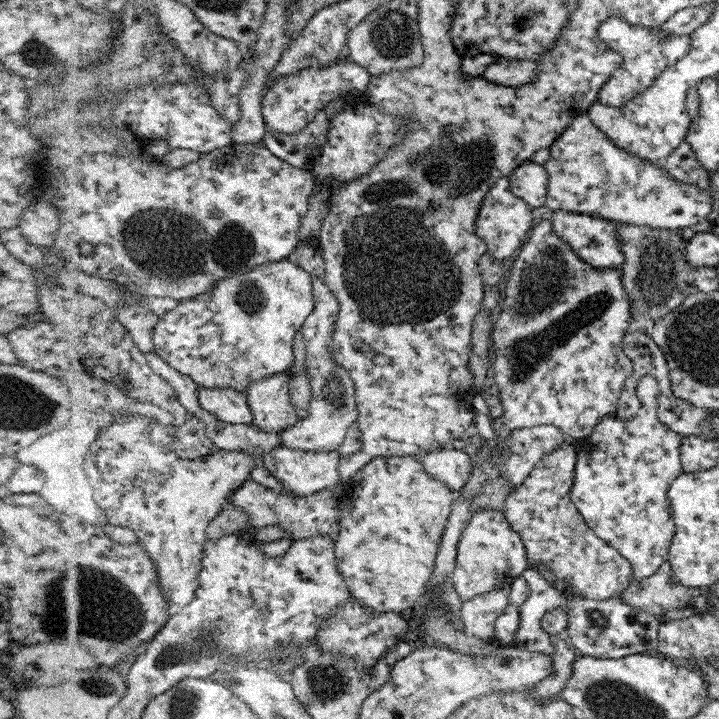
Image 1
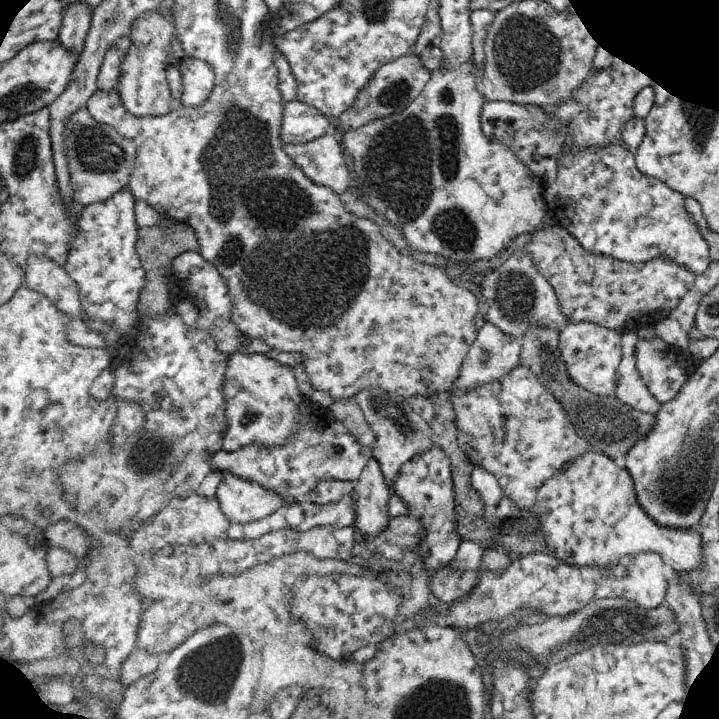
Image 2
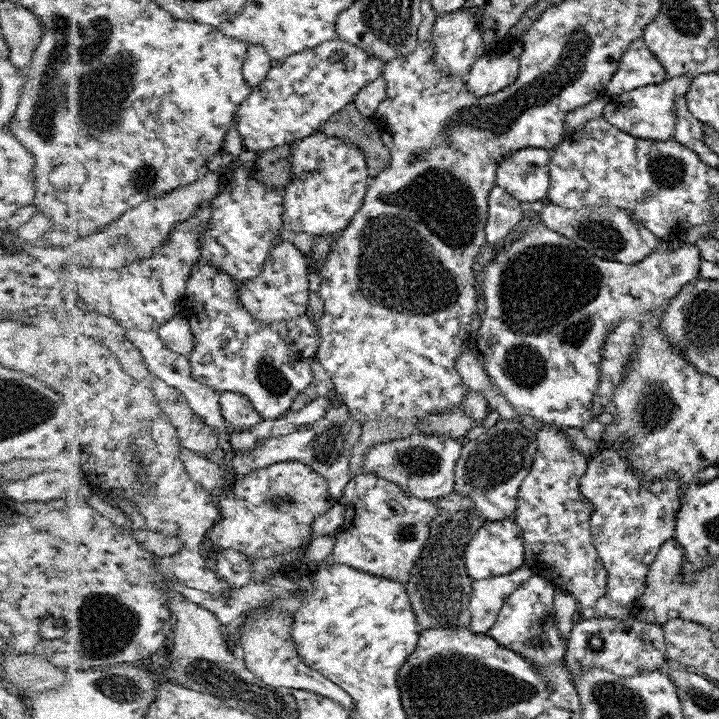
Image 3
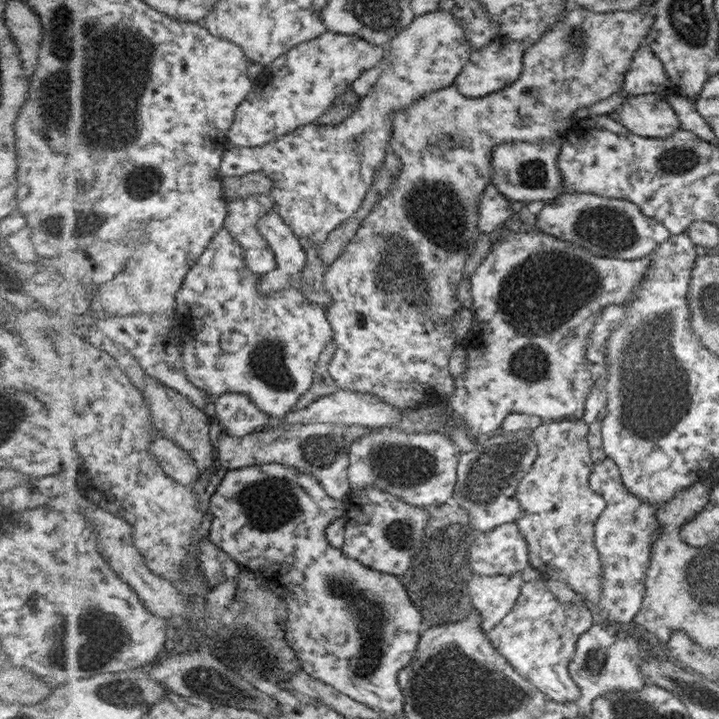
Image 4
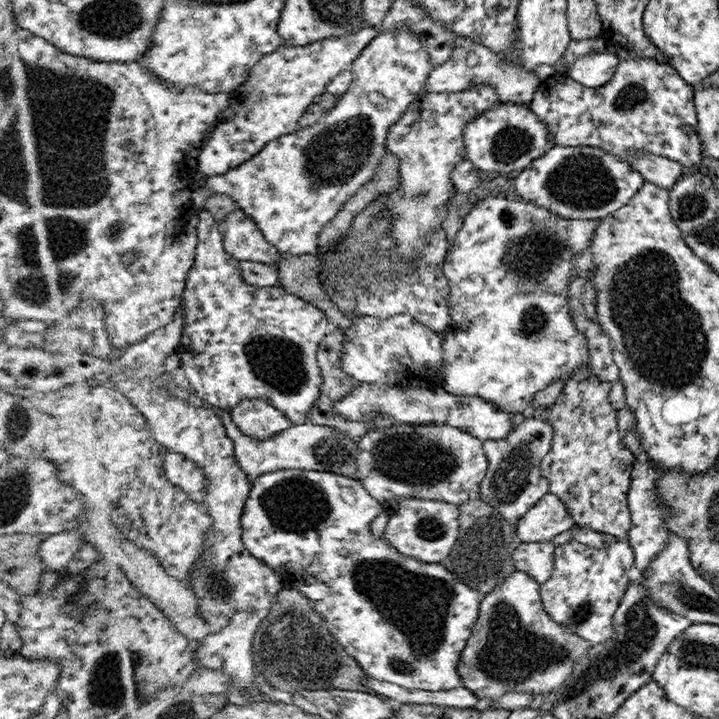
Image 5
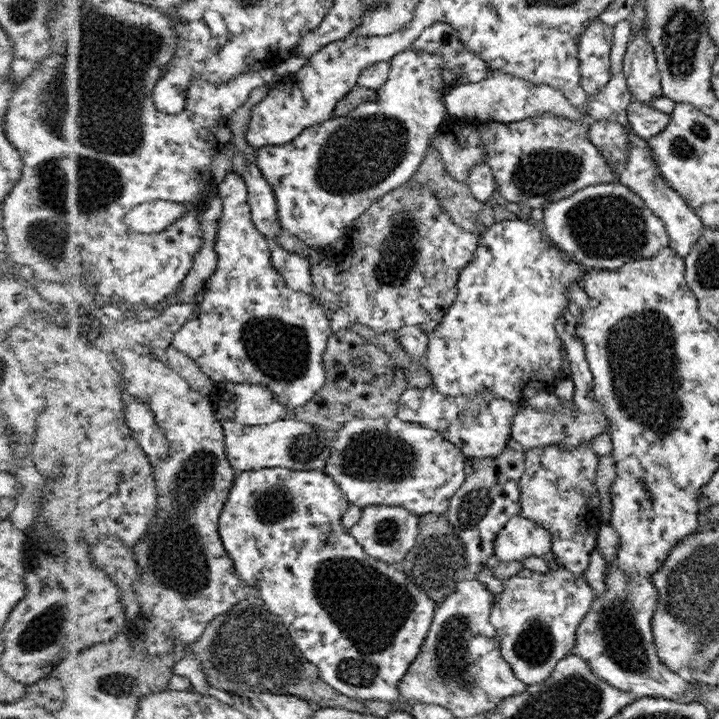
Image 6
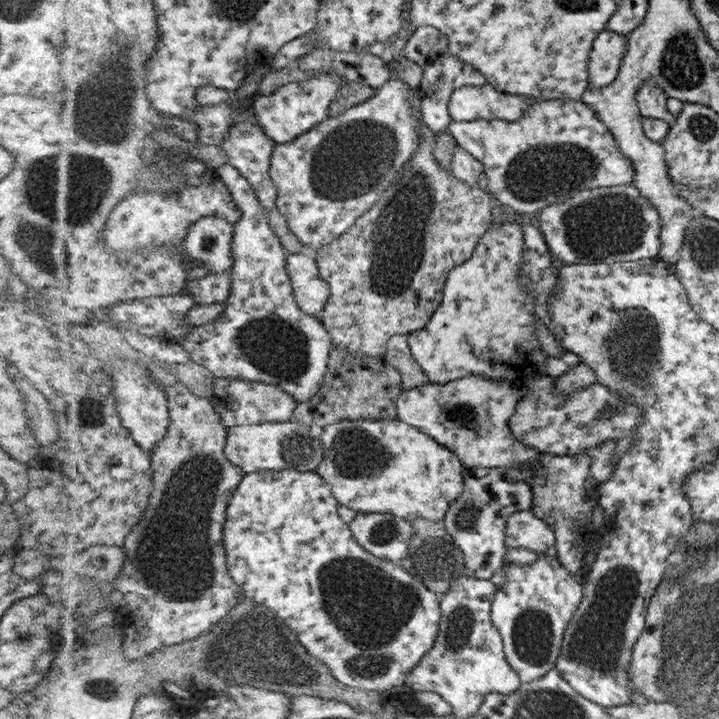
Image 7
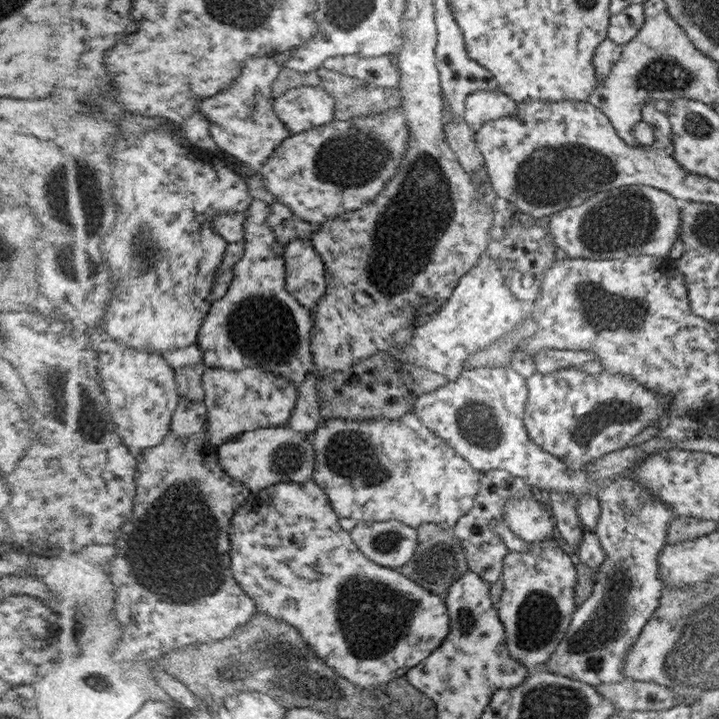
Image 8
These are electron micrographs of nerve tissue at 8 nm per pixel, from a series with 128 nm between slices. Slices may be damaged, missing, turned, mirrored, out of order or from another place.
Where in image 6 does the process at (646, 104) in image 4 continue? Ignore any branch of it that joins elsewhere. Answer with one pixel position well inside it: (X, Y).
(644, 121)

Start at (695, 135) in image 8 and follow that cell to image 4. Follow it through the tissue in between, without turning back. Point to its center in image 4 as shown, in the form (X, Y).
(678, 180)

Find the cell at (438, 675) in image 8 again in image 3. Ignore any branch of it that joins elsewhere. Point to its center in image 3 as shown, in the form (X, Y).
(456, 678)

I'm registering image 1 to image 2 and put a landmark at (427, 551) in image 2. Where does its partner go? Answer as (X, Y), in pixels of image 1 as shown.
(236, 521)

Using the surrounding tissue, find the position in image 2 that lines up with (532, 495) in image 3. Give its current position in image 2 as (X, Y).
(568, 290)

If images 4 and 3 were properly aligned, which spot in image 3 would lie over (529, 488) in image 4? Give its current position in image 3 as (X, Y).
(527, 487)

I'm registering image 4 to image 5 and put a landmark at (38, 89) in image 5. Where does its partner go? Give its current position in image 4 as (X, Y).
(94, 26)

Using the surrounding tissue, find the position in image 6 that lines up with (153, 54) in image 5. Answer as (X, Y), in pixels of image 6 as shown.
(207, 14)

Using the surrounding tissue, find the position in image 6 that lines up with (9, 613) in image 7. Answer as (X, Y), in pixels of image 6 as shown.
(14, 611)

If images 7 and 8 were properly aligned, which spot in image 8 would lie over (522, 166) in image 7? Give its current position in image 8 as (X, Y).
(531, 169)

